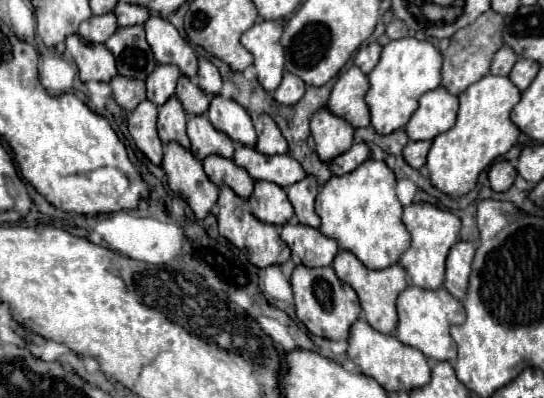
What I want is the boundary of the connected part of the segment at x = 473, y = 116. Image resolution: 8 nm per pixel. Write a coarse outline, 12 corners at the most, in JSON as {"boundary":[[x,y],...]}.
{"boundary":[[483,76],[459,96],[455,126],[427,154],[451,198],[517,142],[521,92]]}

